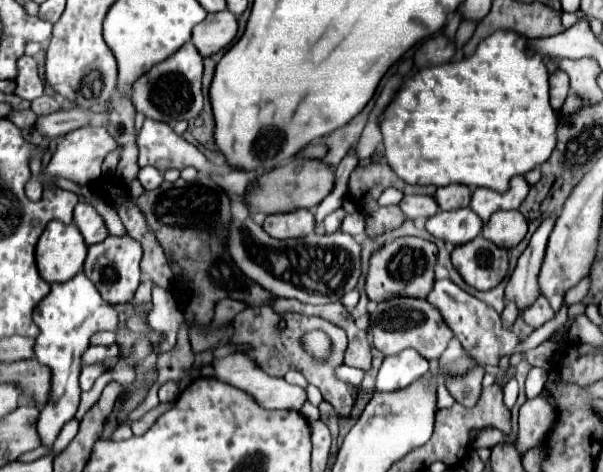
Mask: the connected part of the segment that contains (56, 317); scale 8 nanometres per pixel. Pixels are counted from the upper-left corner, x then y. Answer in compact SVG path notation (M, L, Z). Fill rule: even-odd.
M84 272L76 274L72 280L64 284L52 284L50 294L36 306L34 324L40 328L40 334L36 338L36 360L40 364L46 364L52 368L52 394L50 402L40 412L38 420L38 434L42 438L44 446L52 446L62 426L74 418L78 402L80 402L80 366L82 366L82 354L90 346L90 336L98 330L110 330L114 332L118 326L118 314L116 310L100 298L92 282L84 276Z

